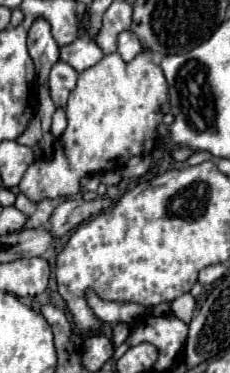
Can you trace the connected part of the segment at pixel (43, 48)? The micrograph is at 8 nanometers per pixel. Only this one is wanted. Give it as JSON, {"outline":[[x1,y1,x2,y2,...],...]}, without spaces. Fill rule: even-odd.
{"outline":[[35,19,29,37,27,37,27,47,29,55,35,63,35,71,39,77,39,83,47,83,47,75,51,67,59,61,59,45,55,43,51,35,51,25,45,19]]}

